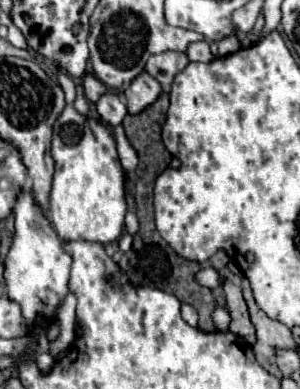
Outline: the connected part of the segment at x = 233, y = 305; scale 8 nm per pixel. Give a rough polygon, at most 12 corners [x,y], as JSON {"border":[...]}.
{"border":[[222,281],[230,331],[250,345],[256,341],[242,289]]}

